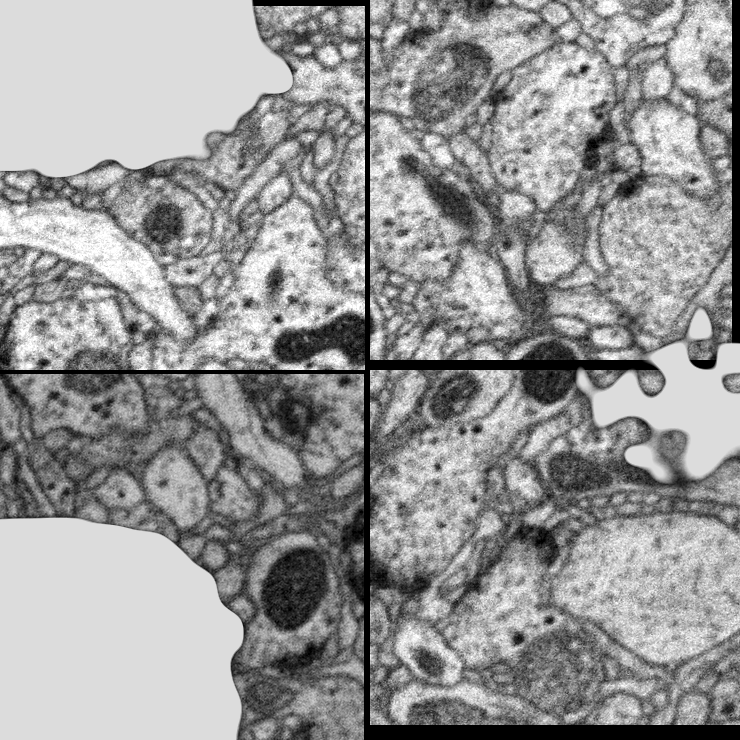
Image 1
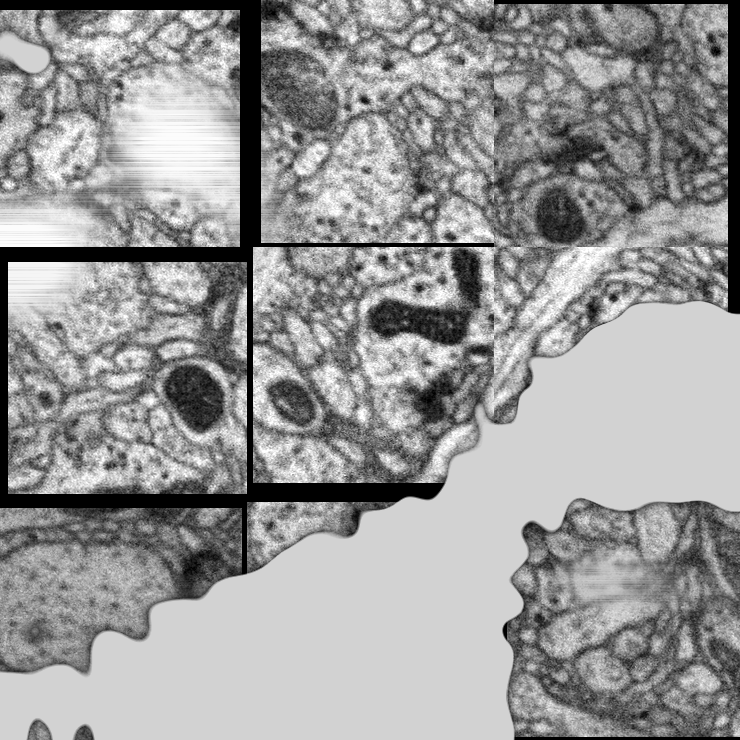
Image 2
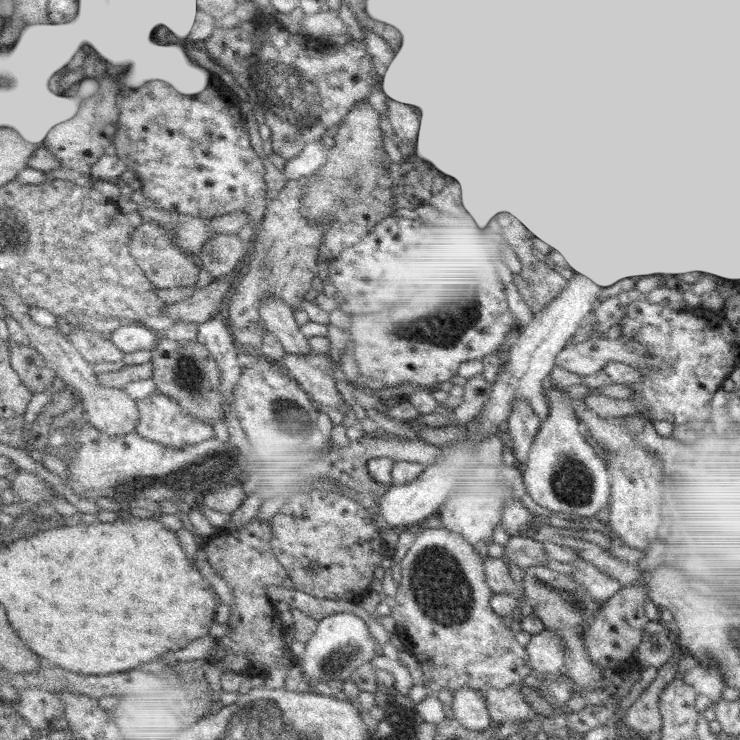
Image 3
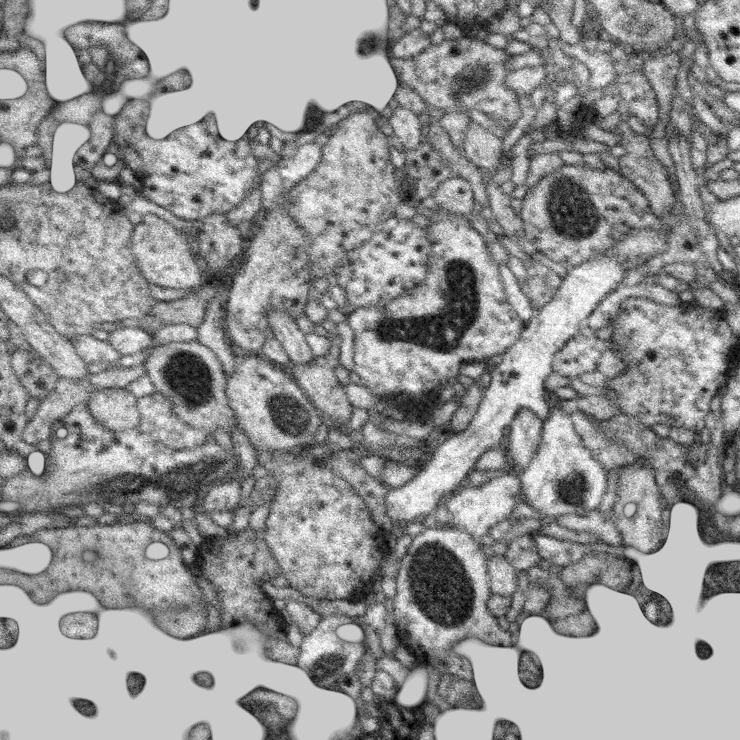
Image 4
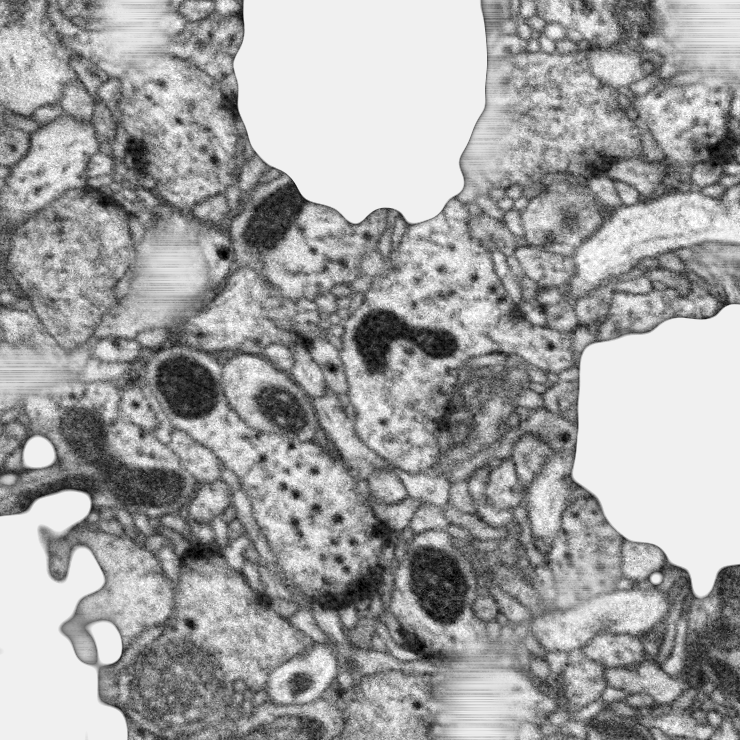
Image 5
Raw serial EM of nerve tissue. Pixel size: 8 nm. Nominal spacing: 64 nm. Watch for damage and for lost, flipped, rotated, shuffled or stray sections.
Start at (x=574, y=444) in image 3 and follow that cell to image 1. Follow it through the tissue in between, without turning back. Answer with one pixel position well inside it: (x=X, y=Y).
(x=172, y=486)

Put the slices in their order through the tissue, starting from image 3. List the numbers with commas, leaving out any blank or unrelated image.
3, 4, 2, 1, 5

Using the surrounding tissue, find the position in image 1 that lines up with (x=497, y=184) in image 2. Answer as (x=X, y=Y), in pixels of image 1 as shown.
(x=224, y=186)

